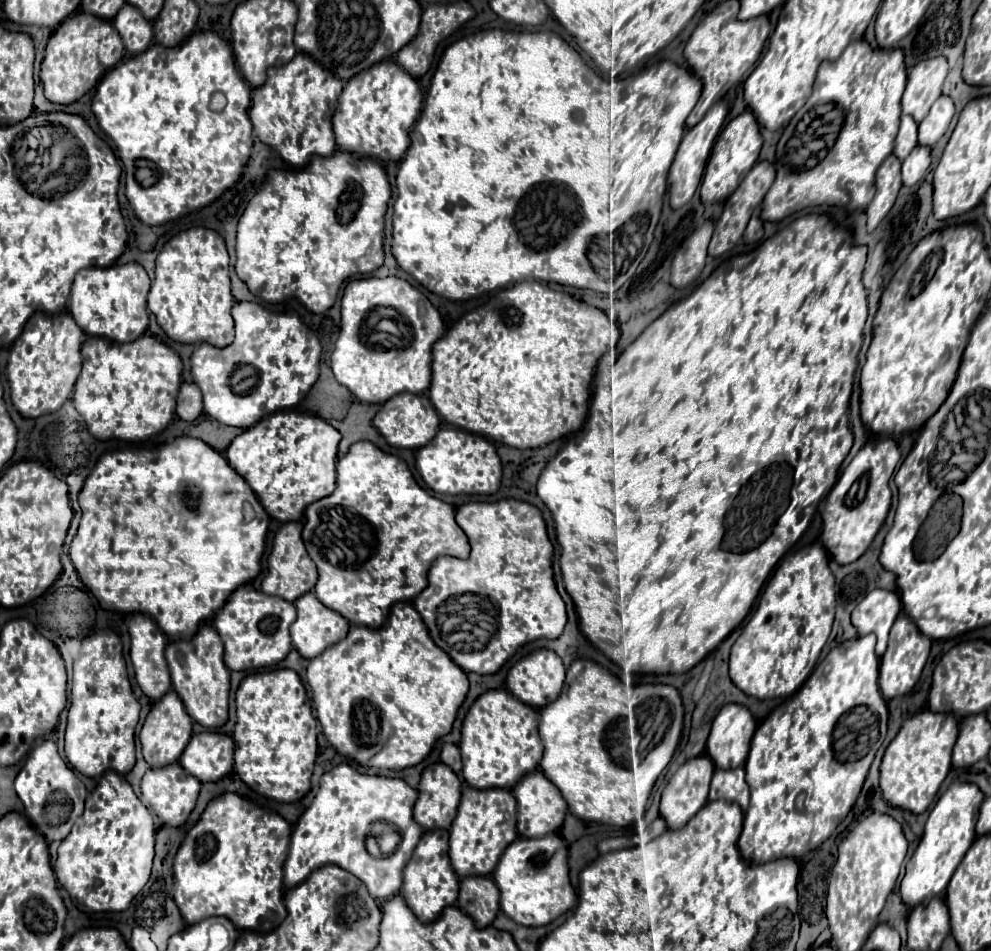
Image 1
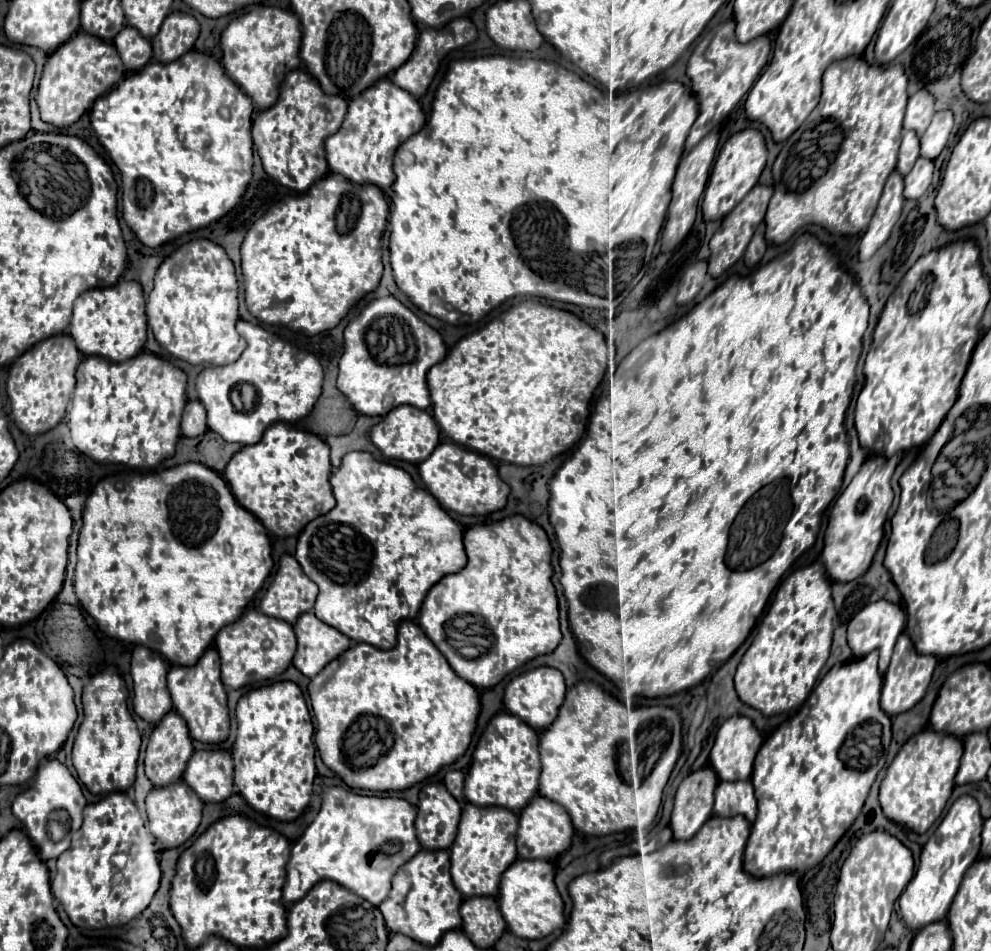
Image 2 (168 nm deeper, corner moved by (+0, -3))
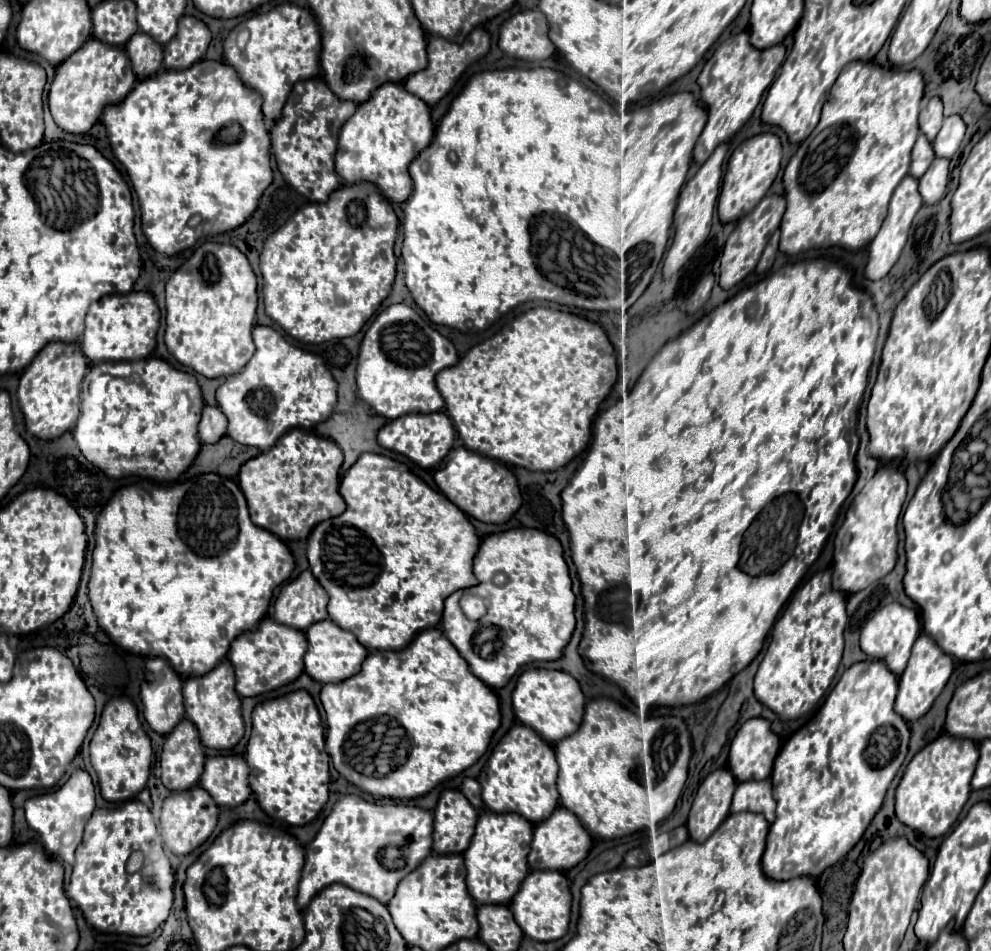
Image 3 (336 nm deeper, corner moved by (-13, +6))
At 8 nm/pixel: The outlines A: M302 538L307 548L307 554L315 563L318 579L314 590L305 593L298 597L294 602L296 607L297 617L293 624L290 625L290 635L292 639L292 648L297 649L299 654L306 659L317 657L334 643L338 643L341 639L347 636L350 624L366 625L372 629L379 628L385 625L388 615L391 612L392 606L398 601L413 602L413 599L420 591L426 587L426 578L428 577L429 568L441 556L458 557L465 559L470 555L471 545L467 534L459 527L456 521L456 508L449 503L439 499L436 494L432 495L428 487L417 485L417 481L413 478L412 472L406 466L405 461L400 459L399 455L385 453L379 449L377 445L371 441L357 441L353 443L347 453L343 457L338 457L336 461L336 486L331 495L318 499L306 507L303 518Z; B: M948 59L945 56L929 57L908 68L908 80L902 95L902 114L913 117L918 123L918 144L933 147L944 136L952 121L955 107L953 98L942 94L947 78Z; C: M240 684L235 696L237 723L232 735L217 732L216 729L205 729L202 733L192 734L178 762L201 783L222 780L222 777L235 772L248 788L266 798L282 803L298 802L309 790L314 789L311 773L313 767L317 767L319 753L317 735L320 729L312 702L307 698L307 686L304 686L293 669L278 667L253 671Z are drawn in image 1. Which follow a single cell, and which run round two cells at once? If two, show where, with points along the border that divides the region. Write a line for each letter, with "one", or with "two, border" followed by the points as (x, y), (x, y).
A: two, border (314, 590), (314, 594), (326, 606), (338, 612), (349, 624)
B: two, border (942, 94), (932, 103), (926, 115), (918, 124)
C: two, border (232, 735), (233, 753), (233, 771)

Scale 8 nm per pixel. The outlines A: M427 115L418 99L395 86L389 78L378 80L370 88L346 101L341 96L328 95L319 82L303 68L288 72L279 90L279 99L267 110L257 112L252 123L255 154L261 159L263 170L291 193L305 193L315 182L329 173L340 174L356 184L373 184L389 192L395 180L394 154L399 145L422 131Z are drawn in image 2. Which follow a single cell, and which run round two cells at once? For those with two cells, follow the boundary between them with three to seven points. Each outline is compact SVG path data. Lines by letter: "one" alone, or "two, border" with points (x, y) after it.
A: two, border (348, 101), (346, 112), (338, 130), (324, 140), (324, 155), (330, 172)

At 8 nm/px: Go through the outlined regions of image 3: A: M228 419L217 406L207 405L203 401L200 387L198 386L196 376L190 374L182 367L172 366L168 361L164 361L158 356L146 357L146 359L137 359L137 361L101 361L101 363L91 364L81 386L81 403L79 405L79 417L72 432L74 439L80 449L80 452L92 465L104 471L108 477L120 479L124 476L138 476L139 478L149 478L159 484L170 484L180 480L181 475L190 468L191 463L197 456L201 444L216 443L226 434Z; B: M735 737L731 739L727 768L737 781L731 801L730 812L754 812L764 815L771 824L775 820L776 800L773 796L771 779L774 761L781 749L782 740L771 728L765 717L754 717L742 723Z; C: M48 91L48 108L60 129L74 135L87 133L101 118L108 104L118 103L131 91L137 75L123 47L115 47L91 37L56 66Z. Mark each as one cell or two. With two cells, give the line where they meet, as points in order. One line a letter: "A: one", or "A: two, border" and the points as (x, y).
A: two, border (204, 403), (197, 424), (197, 435), (201, 443)
B: two, border (769, 778), (748, 779), (737, 782)
C: one

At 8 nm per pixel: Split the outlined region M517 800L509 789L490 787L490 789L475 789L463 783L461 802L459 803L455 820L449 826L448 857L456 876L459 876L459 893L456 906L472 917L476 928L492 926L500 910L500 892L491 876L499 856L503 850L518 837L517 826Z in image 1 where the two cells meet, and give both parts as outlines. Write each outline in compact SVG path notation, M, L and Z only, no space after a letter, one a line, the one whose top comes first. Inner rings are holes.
M463 783L461 802L449 826L448 857L459 878L490 876L503 850L518 837L517 800L509 789L475 789Z
M467 876L459 880L456 906L472 917L476 928L492 926L500 910L500 892L492 876Z

